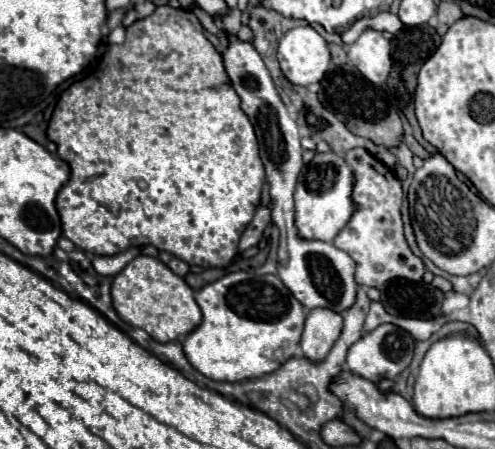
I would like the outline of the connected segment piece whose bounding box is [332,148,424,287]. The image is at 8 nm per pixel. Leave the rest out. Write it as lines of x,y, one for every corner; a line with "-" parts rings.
364,148
352,149
346,153
348,163
356,173
354,201
358,205
356,213
348,225
332,241
338,249
346,251
356,263
356,283
368,287
382,287
390,279
404,277
410,281
420,281
424,275
424,263
410,251
404,231
402,231
402,187
394,171
390,171
382,161
369,154

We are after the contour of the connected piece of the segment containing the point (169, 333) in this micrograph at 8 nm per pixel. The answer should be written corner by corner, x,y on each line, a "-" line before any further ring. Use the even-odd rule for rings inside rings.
140,255
132,259
112,283
112,303
116,313
132,327
144,329
154,341
168,343
176,341
202,323
202,311
194,301
194,291
186,281
172,273
162,261

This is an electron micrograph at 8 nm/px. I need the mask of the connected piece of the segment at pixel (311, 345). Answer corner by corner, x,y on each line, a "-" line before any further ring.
314,309
306,317
300,347
310,363
322,363
334,341
340,337
342,317
332,309

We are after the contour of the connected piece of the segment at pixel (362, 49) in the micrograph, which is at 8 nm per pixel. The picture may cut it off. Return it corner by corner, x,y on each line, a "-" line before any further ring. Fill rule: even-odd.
366,29
346,51
348,63
354,65
370,83
382,85
388,79
392,69
392,57
390,43
382,35
382,31

